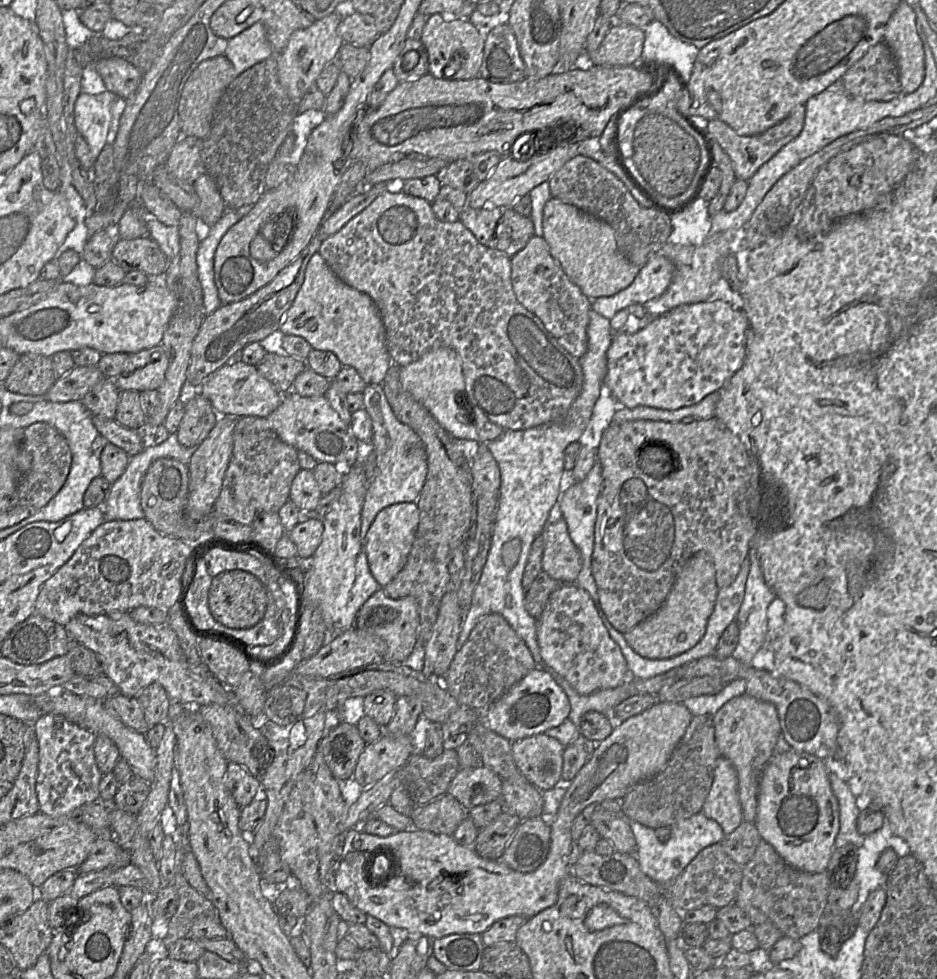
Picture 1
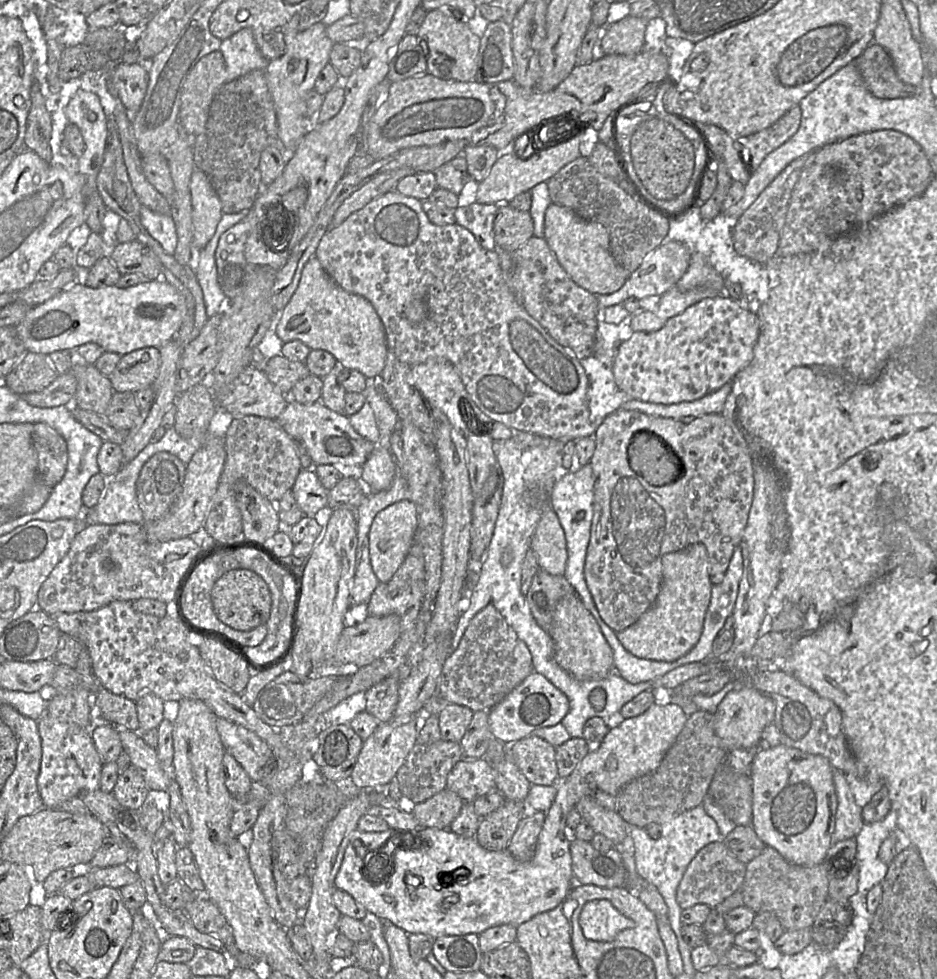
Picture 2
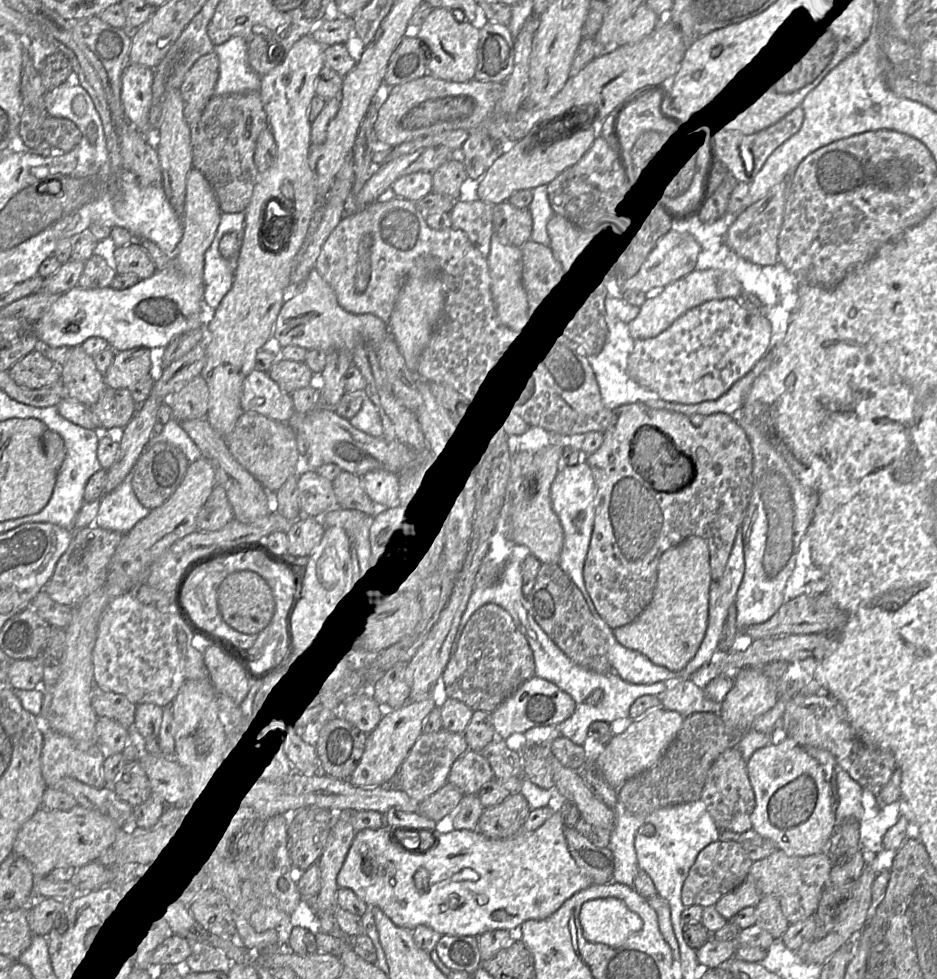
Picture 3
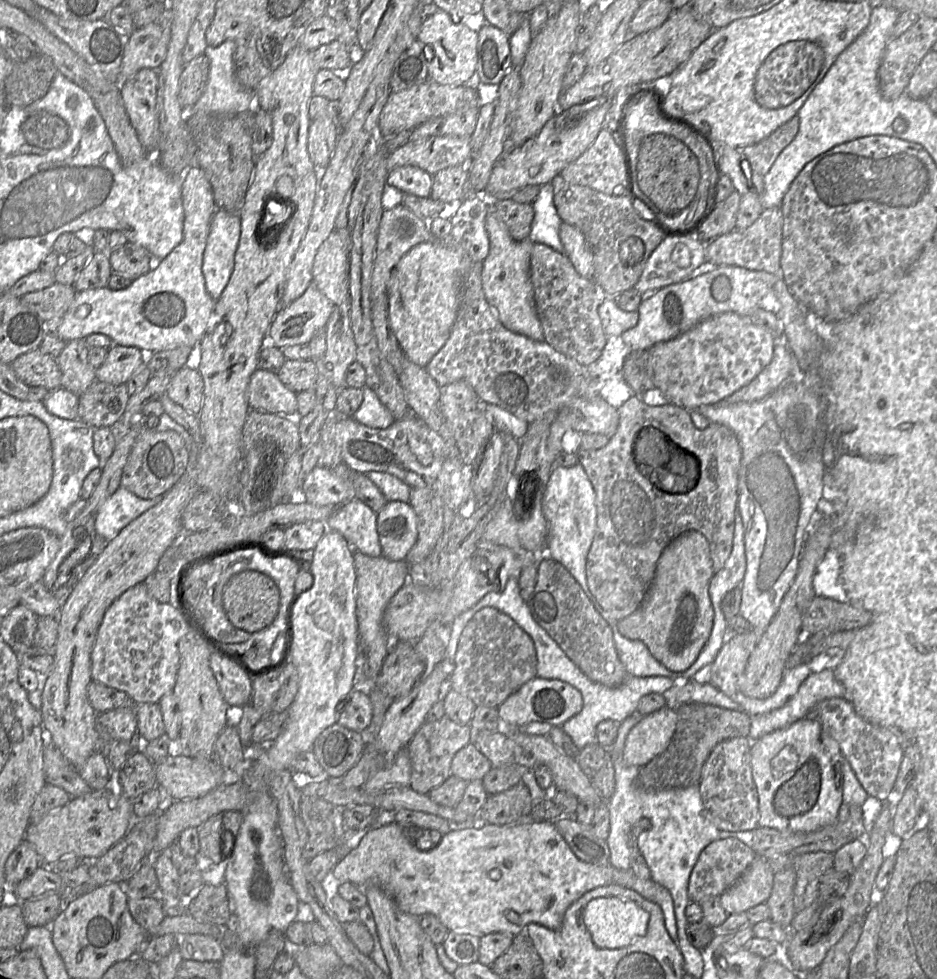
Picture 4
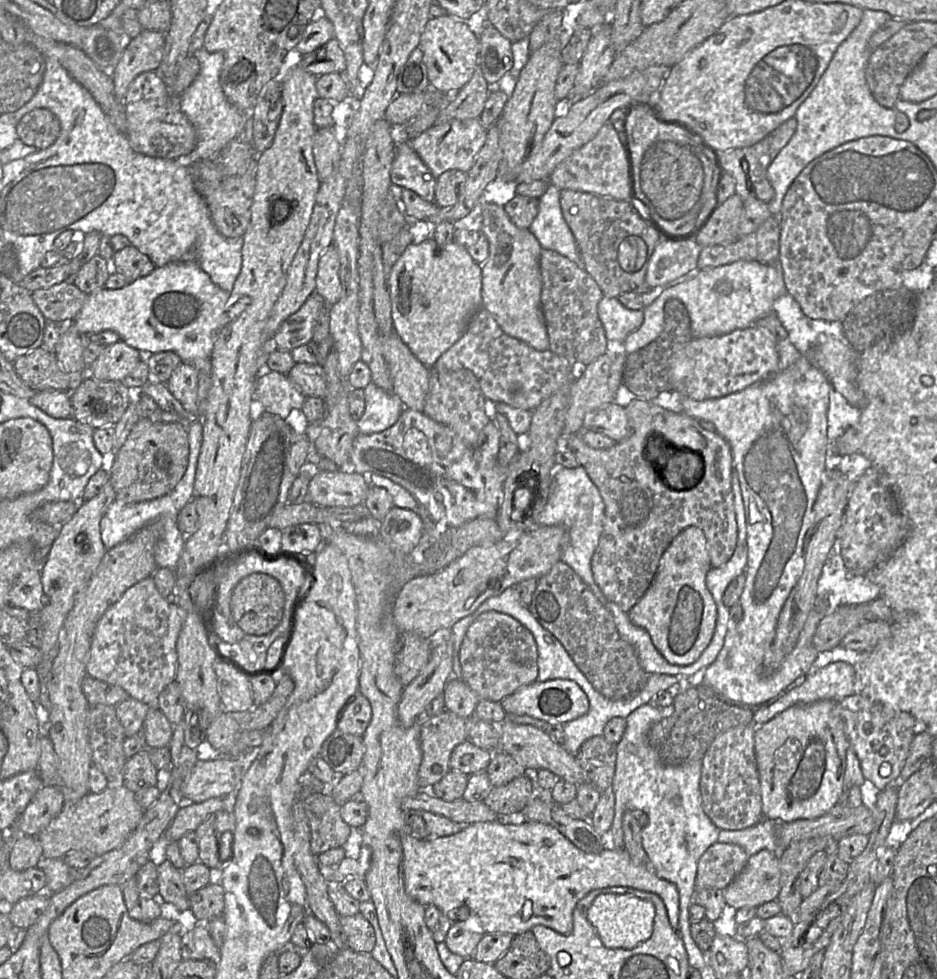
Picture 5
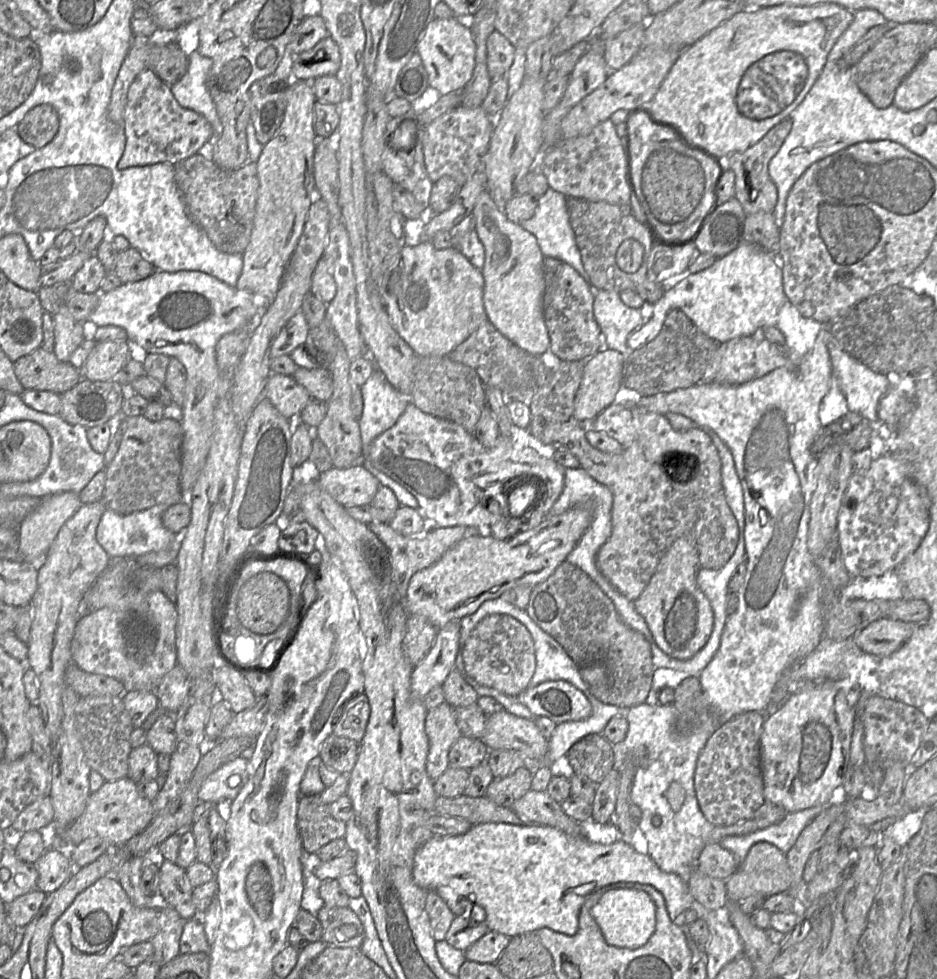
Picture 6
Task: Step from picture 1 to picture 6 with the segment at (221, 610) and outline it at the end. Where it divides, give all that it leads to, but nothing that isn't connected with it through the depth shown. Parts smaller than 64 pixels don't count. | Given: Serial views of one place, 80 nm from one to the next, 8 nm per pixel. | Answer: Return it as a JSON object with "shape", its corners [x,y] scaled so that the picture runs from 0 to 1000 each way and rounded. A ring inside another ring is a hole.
{"shape":[[[279,584],[267,590],[256,602],[253,613],[253,627],[257,637],[275,649],[293,646],[308,626],[309,604],[305,594],[290,584]]]}

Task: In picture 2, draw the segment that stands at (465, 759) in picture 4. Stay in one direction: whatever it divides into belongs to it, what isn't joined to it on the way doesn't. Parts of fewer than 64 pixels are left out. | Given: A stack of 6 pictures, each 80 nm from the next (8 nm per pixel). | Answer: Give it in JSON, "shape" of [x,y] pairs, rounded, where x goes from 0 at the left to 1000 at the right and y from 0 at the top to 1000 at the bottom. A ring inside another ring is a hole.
{"shape":[[[495,775],[486,780],[477,794],[476,806],[487,810],[496,820],[530,807],[527,789],[517,775]]]}

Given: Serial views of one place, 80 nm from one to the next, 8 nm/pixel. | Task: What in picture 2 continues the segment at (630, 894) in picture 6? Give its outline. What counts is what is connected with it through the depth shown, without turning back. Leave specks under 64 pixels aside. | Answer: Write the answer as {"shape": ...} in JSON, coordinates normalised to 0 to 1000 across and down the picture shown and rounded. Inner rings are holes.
{"shape":[[[649,919],[626,921],[619,933],[618,944],[626,959],[650,962],[667,949],[676,948],[676,940],[664,935]]]}

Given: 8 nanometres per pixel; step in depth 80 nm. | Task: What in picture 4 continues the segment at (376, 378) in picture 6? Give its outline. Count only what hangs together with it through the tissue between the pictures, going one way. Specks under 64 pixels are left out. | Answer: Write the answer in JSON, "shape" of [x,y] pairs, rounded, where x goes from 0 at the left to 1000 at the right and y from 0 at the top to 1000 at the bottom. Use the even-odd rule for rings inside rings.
{"shape":[[[387,395],[387,411],[376,427],[394,437],[412,438],[417,435],[422,427],[407,412],[402,402],[394,395]]]}

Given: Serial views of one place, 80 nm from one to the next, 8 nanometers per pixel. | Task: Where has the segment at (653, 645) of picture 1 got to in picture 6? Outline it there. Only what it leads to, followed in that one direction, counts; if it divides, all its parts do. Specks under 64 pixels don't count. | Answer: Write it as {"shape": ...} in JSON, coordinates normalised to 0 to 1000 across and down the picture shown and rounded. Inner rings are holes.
{"shape":[[[729,546],[718,554],[704,571],[694,594],[677,614],[677,620],[687,631],[700,659],[717,672],[731,674],[742,669],[753,658],[761,644],[762,627],[759,617],[743,596],[746,581],[742,551],[739,546]]]}

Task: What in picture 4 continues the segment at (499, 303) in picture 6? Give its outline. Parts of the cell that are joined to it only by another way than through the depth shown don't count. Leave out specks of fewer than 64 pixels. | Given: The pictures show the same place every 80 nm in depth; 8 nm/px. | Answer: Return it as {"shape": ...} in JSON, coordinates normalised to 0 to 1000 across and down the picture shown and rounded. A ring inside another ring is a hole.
{"shape":[[[525,211],[519,221],[518,233],[523,244],[523,257],[514,270],[514,290],[521,309],[542,337],[571,348],[582,348],[566,278],[570,248],[566,243],[550,245],[528,211]]]}

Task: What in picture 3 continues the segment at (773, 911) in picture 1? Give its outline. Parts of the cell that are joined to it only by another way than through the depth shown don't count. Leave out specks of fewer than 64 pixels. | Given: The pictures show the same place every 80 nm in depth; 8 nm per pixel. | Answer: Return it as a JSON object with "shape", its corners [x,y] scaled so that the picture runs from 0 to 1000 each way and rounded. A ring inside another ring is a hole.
{"shape":[[[827,868],[821,874],[805,879],[798,894],[803,895],[812,915],[825,913],[830,916],[834,930],[843,944],[868,935],[879,905],[885,902],[888,879],[882,869],[863,874],[841,874]]]}

